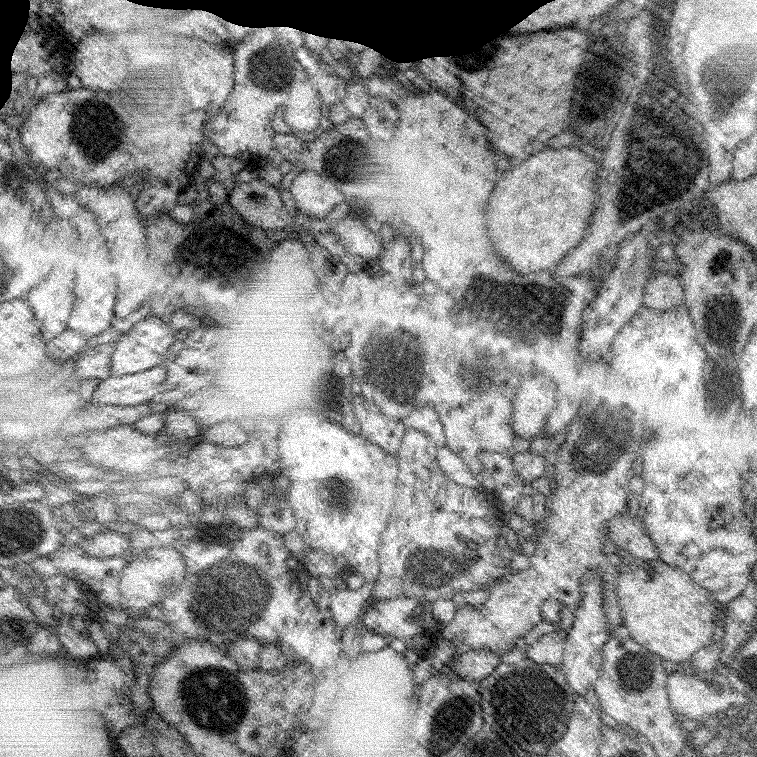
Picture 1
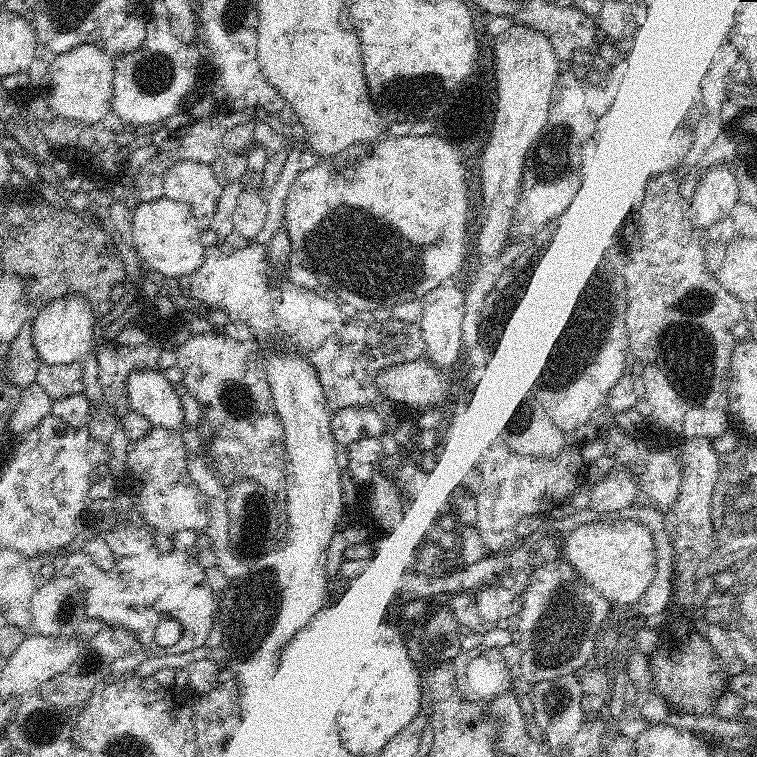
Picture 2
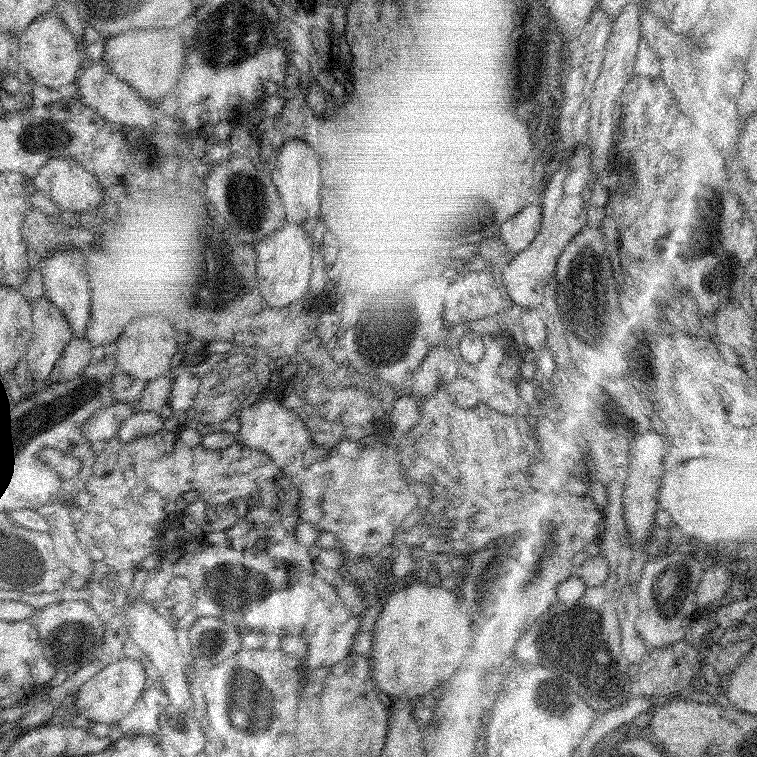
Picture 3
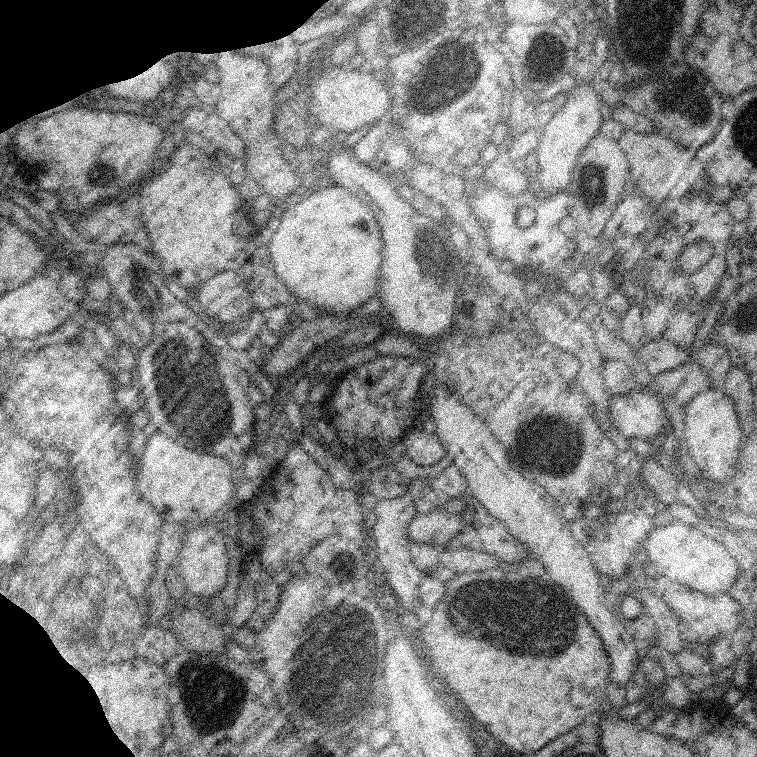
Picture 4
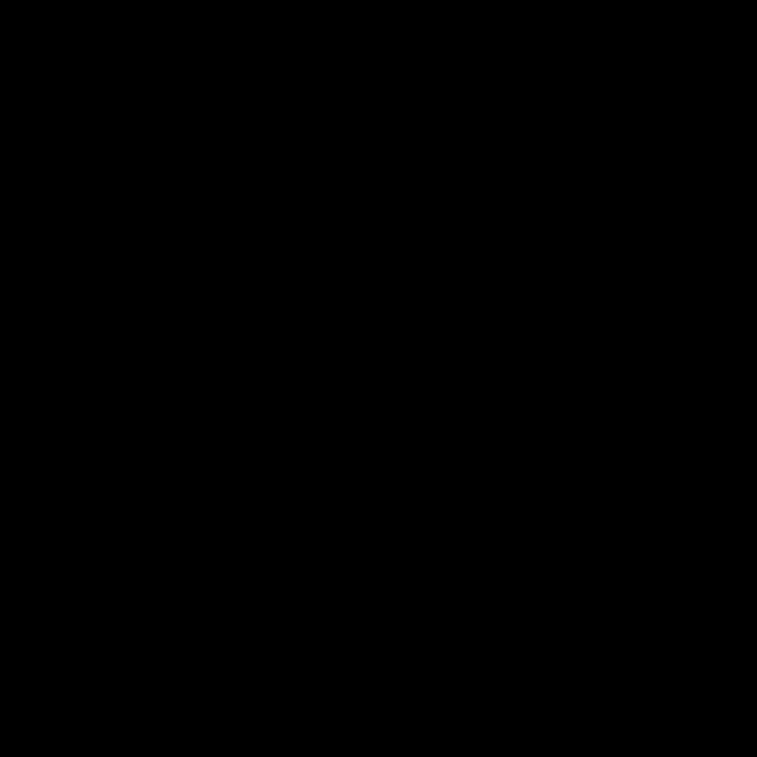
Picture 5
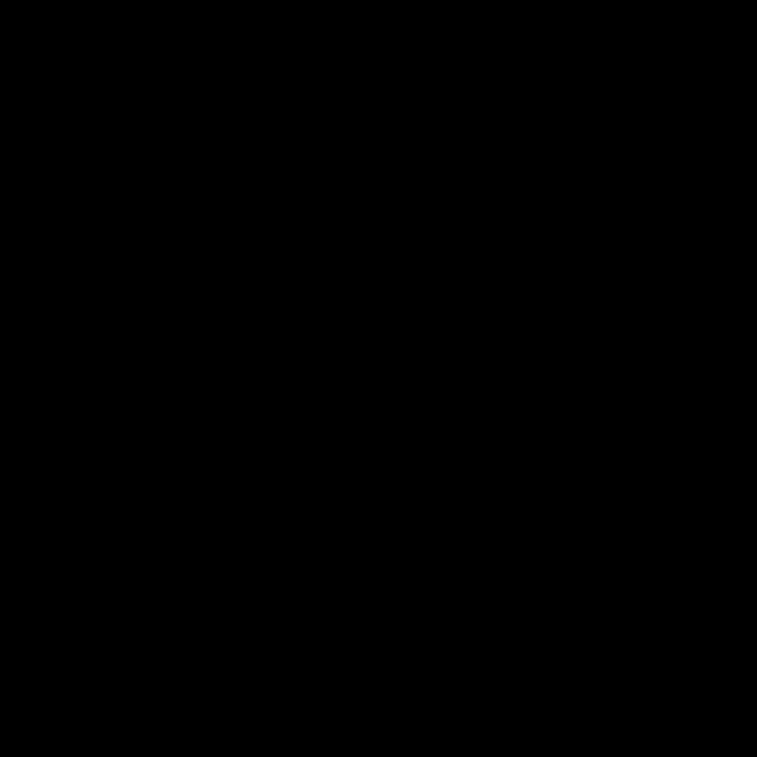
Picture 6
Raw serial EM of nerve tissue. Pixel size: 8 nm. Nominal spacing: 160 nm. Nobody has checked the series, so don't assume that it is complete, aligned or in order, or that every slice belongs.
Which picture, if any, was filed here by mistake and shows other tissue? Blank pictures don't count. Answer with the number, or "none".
none

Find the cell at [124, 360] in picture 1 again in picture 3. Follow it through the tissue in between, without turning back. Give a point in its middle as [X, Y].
[146, 351]

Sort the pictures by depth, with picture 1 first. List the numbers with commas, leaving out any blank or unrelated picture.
1, 3, 2, 4

